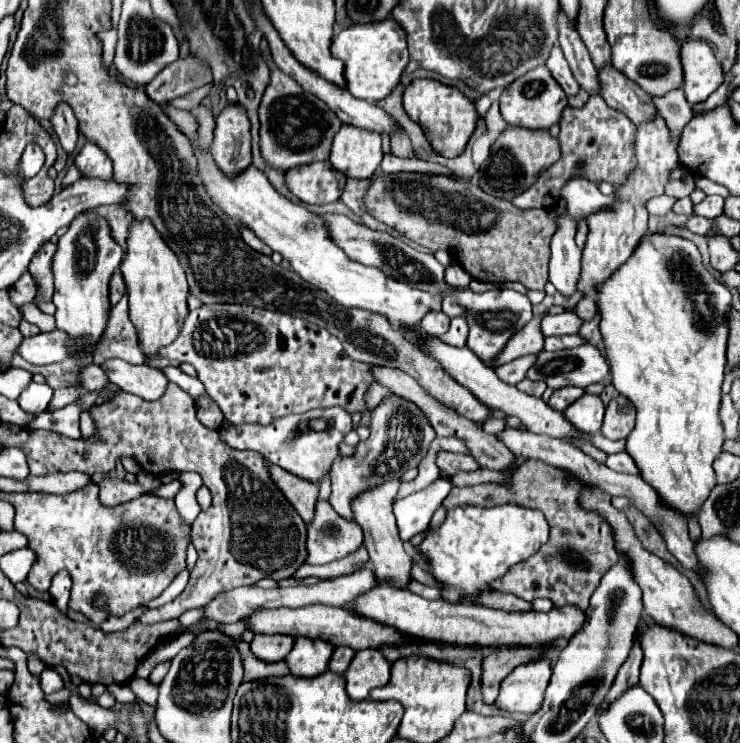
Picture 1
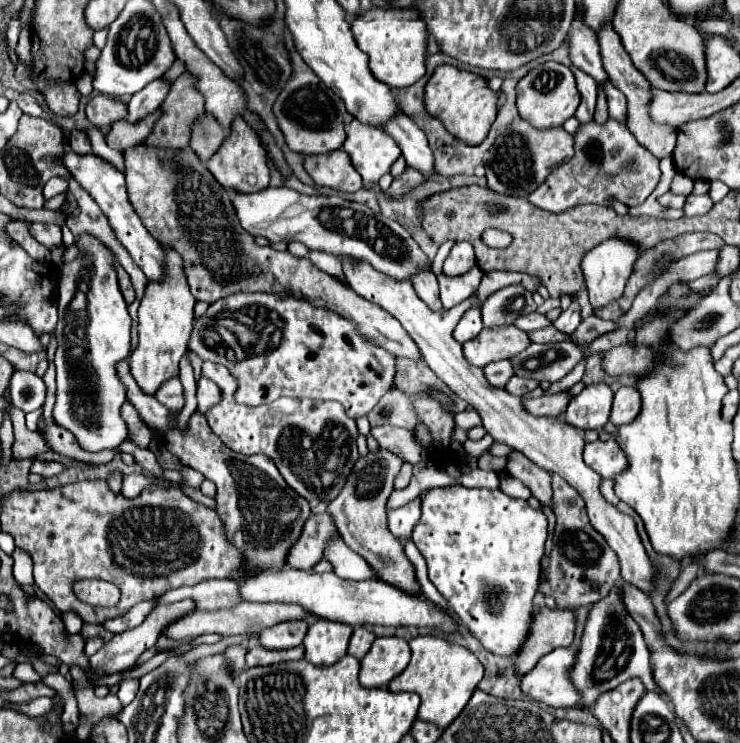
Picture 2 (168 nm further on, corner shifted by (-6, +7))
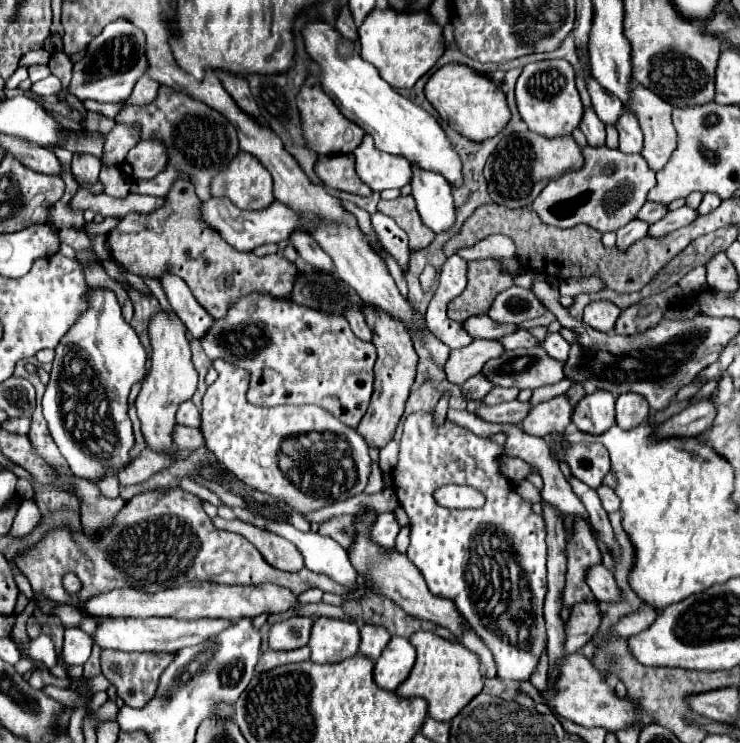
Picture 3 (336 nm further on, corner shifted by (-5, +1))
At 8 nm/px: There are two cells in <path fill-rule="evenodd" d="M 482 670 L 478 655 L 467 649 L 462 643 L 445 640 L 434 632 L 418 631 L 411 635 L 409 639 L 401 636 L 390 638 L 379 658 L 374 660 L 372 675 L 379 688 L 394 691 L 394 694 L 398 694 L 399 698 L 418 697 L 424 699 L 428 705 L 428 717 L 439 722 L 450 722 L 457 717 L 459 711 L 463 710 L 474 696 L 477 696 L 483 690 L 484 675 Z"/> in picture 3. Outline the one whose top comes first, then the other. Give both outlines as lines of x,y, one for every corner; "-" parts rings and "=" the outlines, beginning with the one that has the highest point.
418,631
408,639
416,650
416,661
409,676
395,689
399,698
418,697
427,701
428,717
450,722
484,688
484,675
478,655
462,643
454,643
434,632
=
393,636
379,658
374,660
372,675
379,688
395,691
409,676
416,661
416,650
408,639

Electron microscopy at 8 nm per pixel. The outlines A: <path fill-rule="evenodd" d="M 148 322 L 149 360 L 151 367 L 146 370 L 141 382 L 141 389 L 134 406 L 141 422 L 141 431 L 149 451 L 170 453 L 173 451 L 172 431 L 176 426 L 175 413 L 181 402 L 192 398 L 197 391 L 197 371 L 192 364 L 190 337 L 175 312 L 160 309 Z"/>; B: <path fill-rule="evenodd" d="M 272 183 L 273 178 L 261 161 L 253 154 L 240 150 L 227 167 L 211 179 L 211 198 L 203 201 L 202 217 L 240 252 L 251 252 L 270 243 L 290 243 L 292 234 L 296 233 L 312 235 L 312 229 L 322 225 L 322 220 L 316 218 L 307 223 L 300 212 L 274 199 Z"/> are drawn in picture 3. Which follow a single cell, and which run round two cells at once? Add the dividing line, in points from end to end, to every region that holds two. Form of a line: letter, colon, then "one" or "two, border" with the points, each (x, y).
A: one
B: two, border (211, 197), (227, 198), (233, 204), (243, 209), (262, 208), (273, 198)

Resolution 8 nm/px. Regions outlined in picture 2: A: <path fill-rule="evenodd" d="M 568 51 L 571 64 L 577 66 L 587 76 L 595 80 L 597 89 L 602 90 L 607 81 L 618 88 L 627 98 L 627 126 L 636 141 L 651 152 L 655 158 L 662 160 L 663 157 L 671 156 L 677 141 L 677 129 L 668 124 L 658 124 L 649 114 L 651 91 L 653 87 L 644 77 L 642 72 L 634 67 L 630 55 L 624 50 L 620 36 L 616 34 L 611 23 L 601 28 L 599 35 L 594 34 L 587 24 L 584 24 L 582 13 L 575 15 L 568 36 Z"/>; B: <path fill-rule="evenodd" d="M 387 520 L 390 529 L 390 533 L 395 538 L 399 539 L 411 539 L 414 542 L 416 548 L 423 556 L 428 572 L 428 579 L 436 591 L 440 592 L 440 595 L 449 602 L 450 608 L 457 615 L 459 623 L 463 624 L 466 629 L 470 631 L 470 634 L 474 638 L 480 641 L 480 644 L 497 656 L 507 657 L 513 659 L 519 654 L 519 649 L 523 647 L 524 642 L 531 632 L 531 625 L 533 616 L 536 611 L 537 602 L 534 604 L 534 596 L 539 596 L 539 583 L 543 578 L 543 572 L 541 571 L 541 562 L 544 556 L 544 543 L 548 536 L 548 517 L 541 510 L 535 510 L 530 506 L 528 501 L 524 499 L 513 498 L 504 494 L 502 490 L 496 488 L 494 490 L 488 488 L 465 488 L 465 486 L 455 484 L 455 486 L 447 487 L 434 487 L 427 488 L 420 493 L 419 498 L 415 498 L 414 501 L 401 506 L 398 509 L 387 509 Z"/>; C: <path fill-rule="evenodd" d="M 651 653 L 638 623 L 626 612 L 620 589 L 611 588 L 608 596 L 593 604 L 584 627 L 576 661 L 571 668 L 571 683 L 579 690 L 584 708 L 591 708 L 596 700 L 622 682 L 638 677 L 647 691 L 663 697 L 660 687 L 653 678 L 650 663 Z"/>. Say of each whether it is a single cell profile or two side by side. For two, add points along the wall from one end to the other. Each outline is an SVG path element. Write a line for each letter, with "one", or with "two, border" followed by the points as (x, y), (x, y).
A: two, border (597, 35), (599, 54), (609, 80)
B: two, border (419, 498), (420, 515), (413, 526), (411, 536)
C: one

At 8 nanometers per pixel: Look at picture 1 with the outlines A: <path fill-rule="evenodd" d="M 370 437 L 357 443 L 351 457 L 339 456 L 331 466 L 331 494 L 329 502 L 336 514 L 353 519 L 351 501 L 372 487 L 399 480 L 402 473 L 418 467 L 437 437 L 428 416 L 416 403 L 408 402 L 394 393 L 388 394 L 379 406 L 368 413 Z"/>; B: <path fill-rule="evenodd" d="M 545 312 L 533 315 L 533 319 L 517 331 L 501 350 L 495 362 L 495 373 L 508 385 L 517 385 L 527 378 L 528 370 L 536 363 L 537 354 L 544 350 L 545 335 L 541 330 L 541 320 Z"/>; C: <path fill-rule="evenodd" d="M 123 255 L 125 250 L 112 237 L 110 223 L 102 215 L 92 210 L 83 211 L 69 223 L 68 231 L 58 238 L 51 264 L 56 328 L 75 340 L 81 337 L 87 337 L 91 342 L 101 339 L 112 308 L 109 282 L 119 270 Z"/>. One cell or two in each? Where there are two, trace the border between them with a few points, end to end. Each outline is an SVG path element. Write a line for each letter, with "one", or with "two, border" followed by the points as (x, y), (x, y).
A: one
B: two, border (536, 354), (524, 354), (518, 358), (513, 358), (500, 365), (496, 365)
C: one

